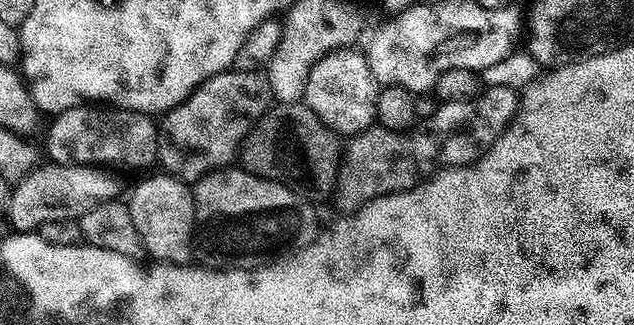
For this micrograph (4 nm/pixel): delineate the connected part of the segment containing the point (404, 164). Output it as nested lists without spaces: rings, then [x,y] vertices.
[[[372,125],[346,140],[339,170],[337,200],[344,207],[344,212],[354,213],[383,195],[396,195],[416,186],[415,171],[417,164],[411,155],[408,140],[398,131]]]

